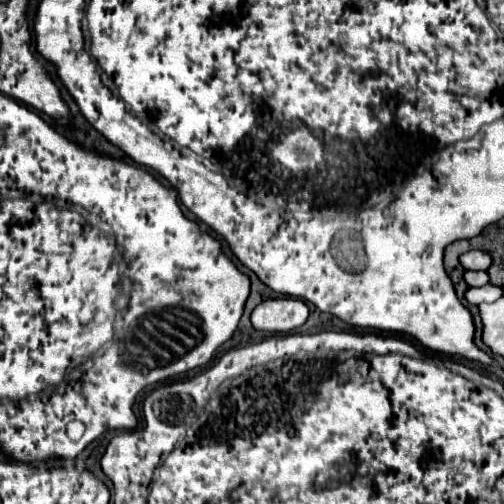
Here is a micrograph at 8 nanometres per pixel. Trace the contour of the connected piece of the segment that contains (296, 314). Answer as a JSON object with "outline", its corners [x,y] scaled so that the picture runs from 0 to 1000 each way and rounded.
{"outline":[[[528,593],[500,617],[500,645],[516,657],[567,661],[591,653],[611,633],[611,609],[595,593]]]}

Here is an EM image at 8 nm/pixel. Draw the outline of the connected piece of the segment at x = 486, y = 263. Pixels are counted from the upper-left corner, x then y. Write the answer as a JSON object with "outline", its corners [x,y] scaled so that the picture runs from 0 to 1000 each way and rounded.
{"outline":[[[929,498],[913,510],[913,522],[921,526],[921,534],[964,538],[976,526],[976,510],[964,498]]]}

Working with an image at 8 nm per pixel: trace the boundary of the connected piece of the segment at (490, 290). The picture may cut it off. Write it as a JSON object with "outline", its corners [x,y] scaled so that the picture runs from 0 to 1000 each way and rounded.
{"outline":[[[960,565],[960,569],[948,569],[948,573],[929,573],[925,577],[925,597],[929,601],[940,601],[940,605],[952,605],[952,601],[976,601],[984,593],[996,589],[996,573],[984,569],[984,565]]]}

